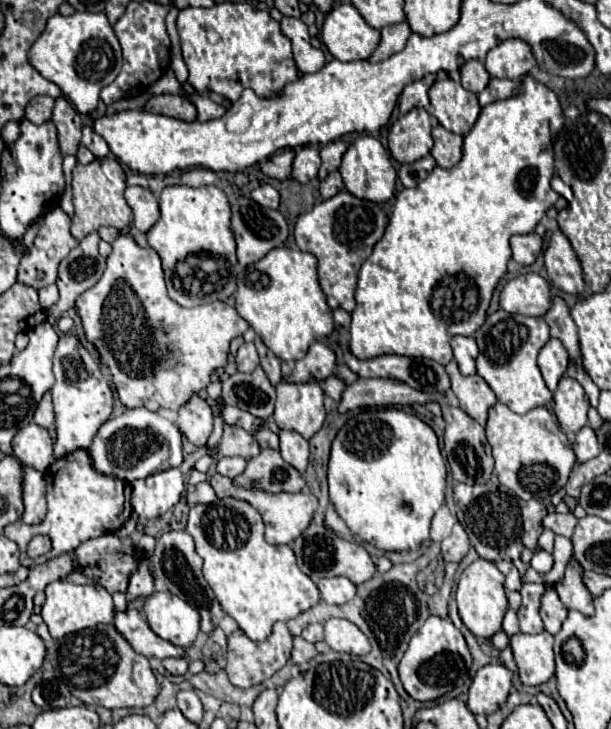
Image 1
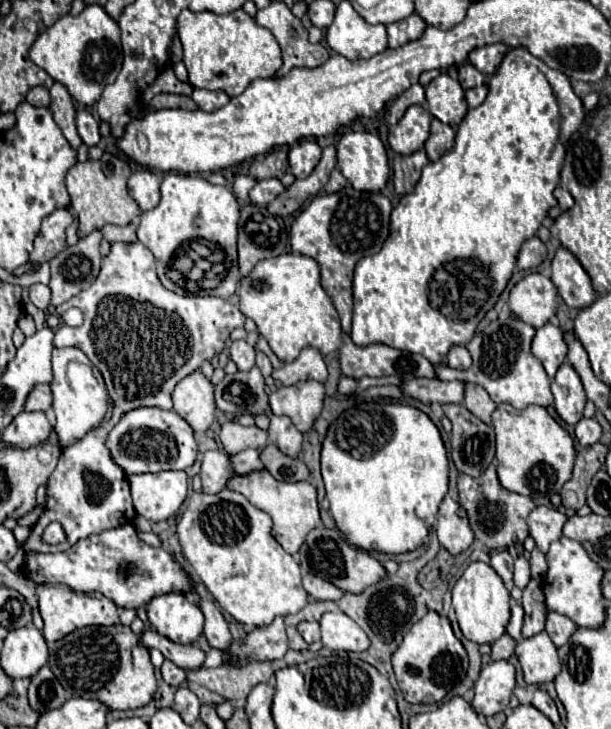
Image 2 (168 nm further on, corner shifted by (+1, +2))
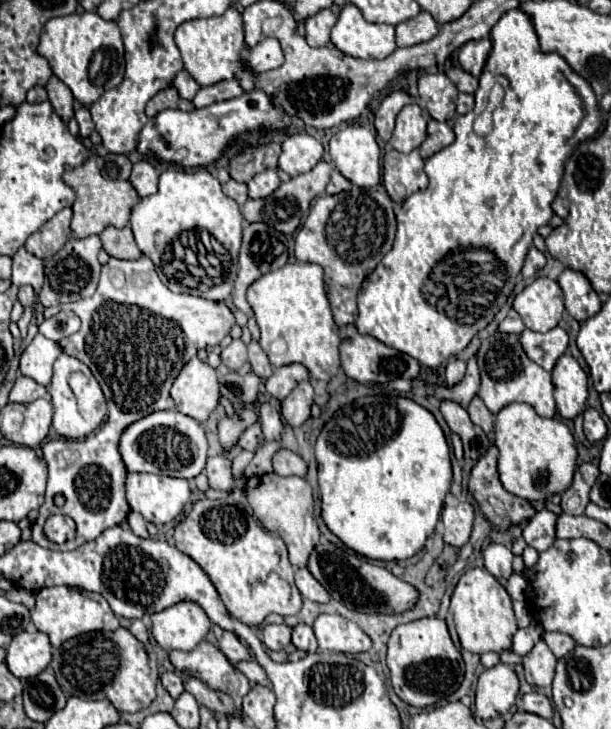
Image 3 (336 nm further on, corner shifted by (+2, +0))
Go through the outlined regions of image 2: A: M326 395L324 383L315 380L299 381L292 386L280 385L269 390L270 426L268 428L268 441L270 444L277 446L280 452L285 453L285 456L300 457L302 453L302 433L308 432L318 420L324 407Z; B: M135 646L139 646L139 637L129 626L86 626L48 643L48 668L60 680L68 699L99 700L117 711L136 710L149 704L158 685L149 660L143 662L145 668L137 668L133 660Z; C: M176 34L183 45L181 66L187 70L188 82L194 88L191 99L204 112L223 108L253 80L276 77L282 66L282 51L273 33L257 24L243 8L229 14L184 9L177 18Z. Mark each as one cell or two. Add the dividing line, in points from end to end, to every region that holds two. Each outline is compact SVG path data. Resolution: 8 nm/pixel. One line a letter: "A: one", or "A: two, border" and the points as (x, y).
A: two, border (270, 414), (286, 415), (301, 433)
B: one
C: two, border (194, 88), (221, 90), (229, 98)

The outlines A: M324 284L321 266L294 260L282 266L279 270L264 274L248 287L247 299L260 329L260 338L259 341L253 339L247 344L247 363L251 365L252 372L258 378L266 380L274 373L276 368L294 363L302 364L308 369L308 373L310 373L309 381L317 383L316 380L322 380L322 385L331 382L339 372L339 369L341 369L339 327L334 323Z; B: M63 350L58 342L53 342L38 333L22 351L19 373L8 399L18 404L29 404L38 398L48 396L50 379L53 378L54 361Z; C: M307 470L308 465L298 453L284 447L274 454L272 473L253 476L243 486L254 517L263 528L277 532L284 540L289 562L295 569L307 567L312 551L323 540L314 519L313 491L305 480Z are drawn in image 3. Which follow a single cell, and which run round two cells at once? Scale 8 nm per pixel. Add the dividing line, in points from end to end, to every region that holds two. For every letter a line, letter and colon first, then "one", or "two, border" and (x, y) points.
A: two, border (259, 341), (261, 349), (275, 368)
B: two, border (19, 373), (28, 375), (47, 388)
C: two, border (273, 472), (275, 471), (280, 475), (293, 474), (304, 477)

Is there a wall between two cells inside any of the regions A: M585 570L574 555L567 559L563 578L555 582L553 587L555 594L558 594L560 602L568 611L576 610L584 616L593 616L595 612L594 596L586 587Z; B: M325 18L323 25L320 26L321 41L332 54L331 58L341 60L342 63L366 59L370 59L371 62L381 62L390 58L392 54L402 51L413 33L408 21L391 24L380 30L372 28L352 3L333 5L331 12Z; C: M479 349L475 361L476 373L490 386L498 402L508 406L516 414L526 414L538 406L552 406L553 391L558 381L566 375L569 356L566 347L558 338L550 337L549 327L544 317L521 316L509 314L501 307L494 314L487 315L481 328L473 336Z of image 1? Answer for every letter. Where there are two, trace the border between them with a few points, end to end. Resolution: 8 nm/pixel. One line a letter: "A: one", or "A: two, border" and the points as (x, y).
A: one
B: two, border (380, 30), (380, 39), (370, 58)
C: two, border (550, 337), (537, 353), (536, 362), (545, 384), (552, 391)

